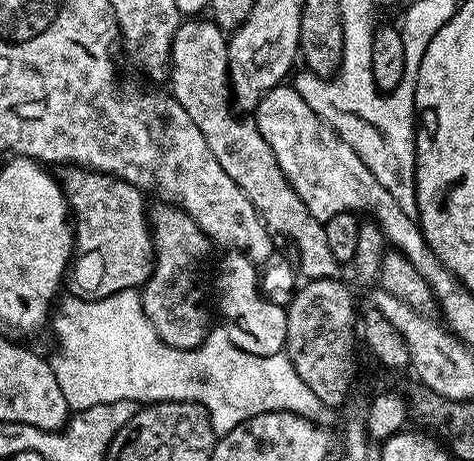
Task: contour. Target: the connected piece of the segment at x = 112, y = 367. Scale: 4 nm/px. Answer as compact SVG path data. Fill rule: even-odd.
M138 290L116 292L91 302L66 296L58 310L54 330L58 333L58 355L52 358L54 375L60 384L60 392L64 392L64 400L68 400L74 412L92 408L101 402L118 400L136 401L139 404L194 402L206 410L215 435L218 436L264 412L283 410L311 420L322 420L328 414L328 407L320 400L320 396L316 396L316 392L312 392L312 388L308 388L308 384L304 384L304 380L300 380L296 368L292 368L292 360L284 352L244 352L236 348L232 340L228 340L225 328L211 329L195 350L181 350L164 344L142 310L142 296Z

